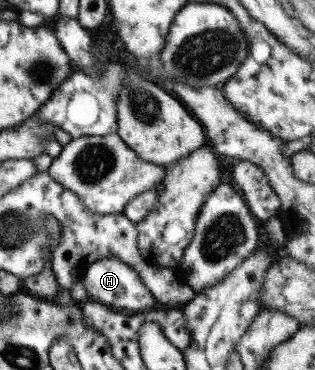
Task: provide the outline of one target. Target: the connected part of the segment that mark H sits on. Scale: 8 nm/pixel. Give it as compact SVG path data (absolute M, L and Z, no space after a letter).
M103 258L92 263L85 271L84 285L87 295L91 299L96 299L98 302L121 311L126 311L126 309L128 311L146 311L154 305L159 305L154 294L144 285L136 271L117 258Z

